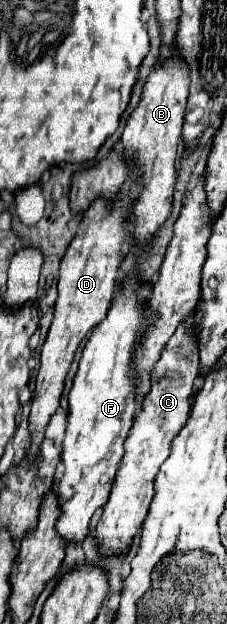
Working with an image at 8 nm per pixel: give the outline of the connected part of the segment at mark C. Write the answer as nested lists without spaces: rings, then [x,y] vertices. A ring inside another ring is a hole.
[[[196,323],[178,325],[176,333],[166,343],[154,371],[152,387],[142,399],[140,413],[134,419],[134,425],[124,441],[124,457],[120,461],[116,481],[100,523],[96,525],[96,537],[100,541],[100,553],[120,553],[132,545],[134,535],[142,529],[142,521],[148,513],[150,501],[154,497],[154,479],[166,453],[170,453],[170,437],[182,429],[190,413],[190,397],[194,393],[194,381],[200,375],[200,349]]]

